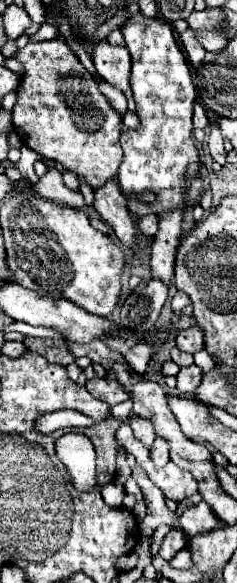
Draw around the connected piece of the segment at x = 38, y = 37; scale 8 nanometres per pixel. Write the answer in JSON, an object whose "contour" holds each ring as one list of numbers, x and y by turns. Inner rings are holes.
{"contour":[[44,23,34,35,30,35,32,41,50,41,50,39,58,39,58,27]]}

